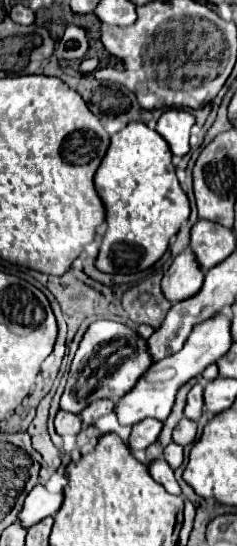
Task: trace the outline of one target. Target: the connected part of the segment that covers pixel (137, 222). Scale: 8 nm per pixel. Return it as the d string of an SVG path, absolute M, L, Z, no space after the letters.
M129 123L125 129L111 137L111 145L107 155L103 157L97 173L95 173L95 189L105 205L105 223L107 229L103 233L103 241L99 247L99 255L95 259L95 267L103 273L137 273L155 265L163 253L167 251L169 239L179 231L181 223L189 217L189 199L179 187L175 167L171 163L171 151L157 131L149 129L145 123Z

